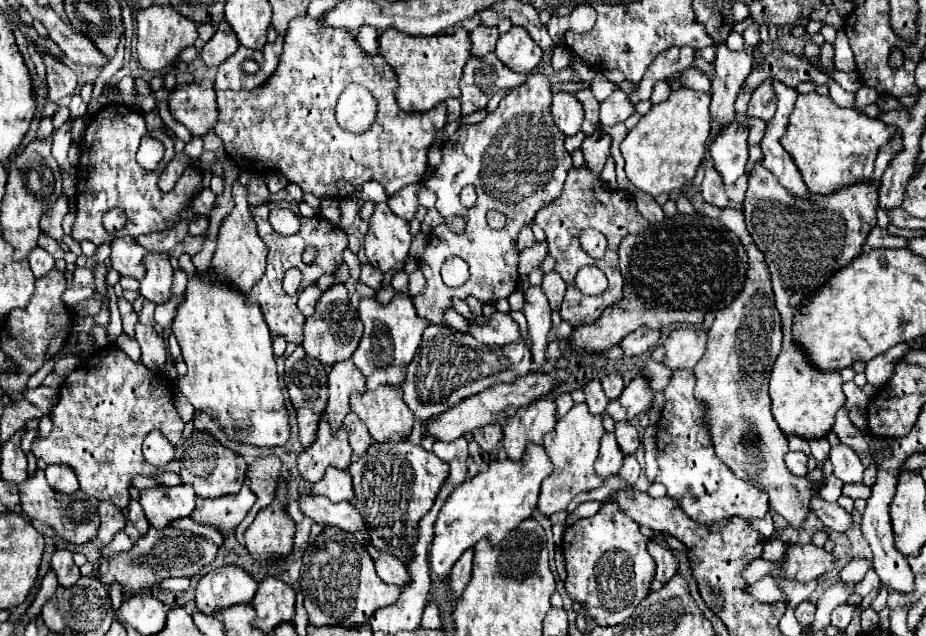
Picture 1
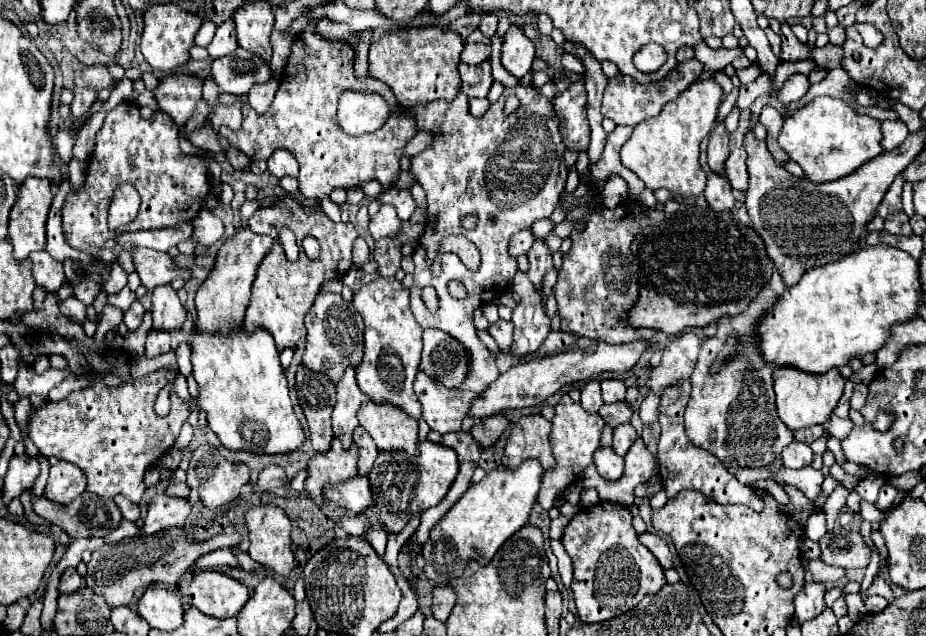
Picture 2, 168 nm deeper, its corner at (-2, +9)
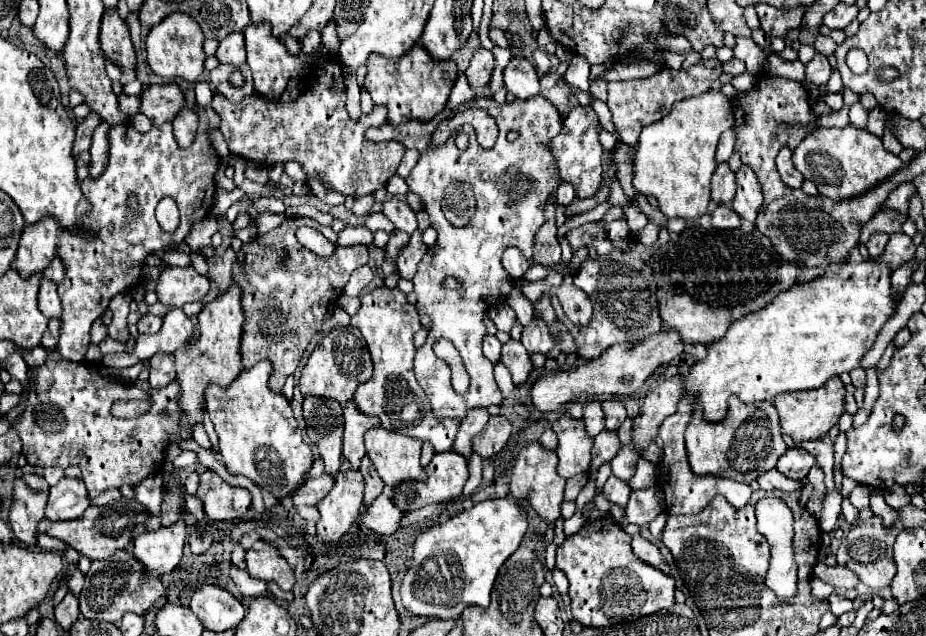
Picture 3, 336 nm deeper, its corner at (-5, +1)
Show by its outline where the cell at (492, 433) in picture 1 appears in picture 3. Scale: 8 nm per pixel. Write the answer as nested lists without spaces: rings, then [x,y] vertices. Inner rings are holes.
[[[490,416],[488,424],[472,438],[472,450],[482,458],[496,456],[510,438],[512,424],[504,416]]]

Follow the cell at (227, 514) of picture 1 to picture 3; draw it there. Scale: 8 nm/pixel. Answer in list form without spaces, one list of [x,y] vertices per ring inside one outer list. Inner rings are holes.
[[[322,474],[320,478],[308,478],[308,482],[304,482],[298,492],[292,496],[294,506],[316,506],[334,486],[334,476],[332,474]]]

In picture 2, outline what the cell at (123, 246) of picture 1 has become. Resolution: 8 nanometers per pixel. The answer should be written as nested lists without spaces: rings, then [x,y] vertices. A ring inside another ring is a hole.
[[[133,248],[131,250],[135,272],[141,278],[141,284],[151,290],[163,282],[171,282],[175,278],[191,278],[189,270],[181,270],[173,264],[167,252],[157,252],[151,248]]]

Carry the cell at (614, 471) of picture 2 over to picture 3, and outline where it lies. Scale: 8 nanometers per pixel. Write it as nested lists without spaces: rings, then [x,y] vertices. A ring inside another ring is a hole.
[[[610,476],[610,478],[608,478],[608,482],[604,484],[602,492],[604,492],[604,498],[606,498],[608,502],[612,502],[612,504],[616,504],[616,506],[622,506],[622,508],[624,508],[632,490],[630,490],[630,486],[628,486],[626,482],[622,482],[620,478]]]

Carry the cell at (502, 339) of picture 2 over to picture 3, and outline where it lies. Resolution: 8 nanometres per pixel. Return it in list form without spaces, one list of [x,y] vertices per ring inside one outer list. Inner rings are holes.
[[[510,340],[502,346],[502,364],[510,370],[514,386],[524,384],[528,380],[528,374],[532,372],[530,356],[522,346],[522,342],[516,342],[516,340]]]

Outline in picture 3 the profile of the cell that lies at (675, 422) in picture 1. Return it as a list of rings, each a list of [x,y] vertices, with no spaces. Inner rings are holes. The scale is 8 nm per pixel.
[[[686,398],[680,400],[678,410],[666,418],[660,430],[660,438],[664,442],[664,460],[662,460],[662,490],[664,490],[664,502],[668,508],[668,514],[698,514],[702,512],[708,502],[716,496],[722,494],[732,506],[742,508],[750,500],[752,488],[748,484],[738,484],[732,480],[724,478],[698,478],[696,474],[690,474],[690,464],[686,462],[686,446],[684,446],[684,430],[688,422],[692,420],[692,406]]]

